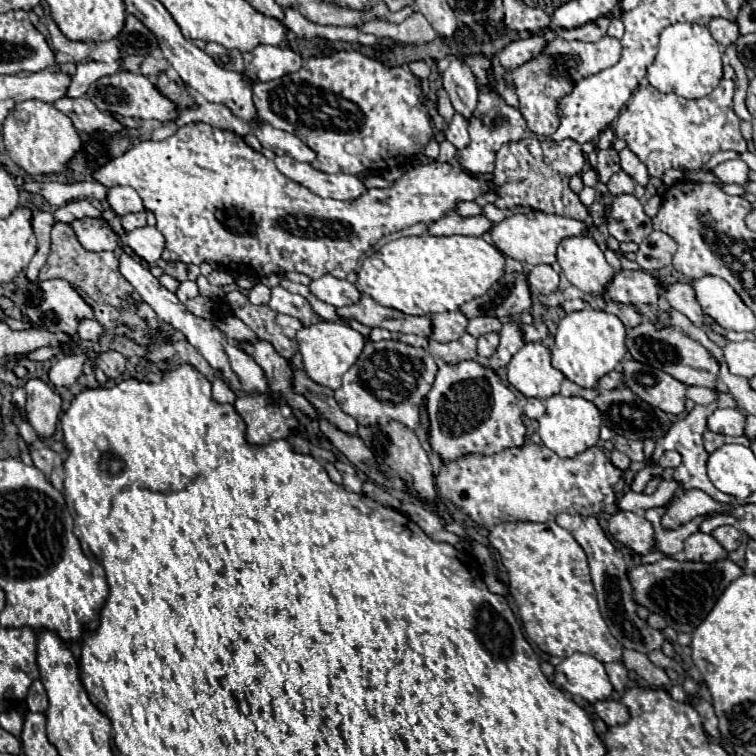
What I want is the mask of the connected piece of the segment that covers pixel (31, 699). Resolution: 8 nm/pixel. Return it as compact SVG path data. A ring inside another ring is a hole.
M35 680L29 688L29 694L27 694L27 708L31 712L45 712L49 708L49 702L47 702L47 694L45 694L45 688L39 680Z

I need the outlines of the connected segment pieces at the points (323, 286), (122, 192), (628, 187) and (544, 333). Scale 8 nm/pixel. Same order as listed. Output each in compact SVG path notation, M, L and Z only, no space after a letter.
M325 274L317 280L313 280L309 290L319 300L323 300L327 304L333 304L335 308L355 304L361 298L361 292L355 288L355 284L351 284L347 280L341 280L341 278L335 278L331 274Z
M113 186L113 188L109 188L107 202L113 208L113 212L121 214L121 216L125 216L129 212L141 212L143 210L143 202L131 186Z
M623 170L613 174L611 180L607 182L607 188L613 196L619 196L619 194L627 194L627 192L633 192L635 190L635 182L631 176L627 176Z
M543 322L539 324L529 324L529 326L523 326L523 336L527 342L541 342L549 336L549 330Z

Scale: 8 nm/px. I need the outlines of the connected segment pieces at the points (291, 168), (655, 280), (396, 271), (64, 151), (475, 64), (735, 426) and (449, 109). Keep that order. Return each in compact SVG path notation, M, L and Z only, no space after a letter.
M277 156L275 164L281 174L307 186L321 198L355 200L367 192L363 180L353 174L321 174L319 170L313 170L309 164L301 164L289 156Z
M621 270L615 274L613 282L605 290L603 298L623 302L623 304L655 304L659 290L665 288L659 276L647 274L643 270Z
M405 236L399 240L393 240L381 250L377 250L373 256L367 256L359 270L357 284L361 286L363 294L369 294L373 300L377 300L381 306L395 308L403 314L421 316L421 314L437 314L447 310L459 310L465 302L485 294L497 278L501 278L505 266L505 256L487 244L483 238L469 238L469 236Z
M25 100L15 104L3 122L3 142L11 160L29 174L61 172L81 146L73 122L63 112L41 100Z
M475 54L475 56L461 58L461 60L465 60L465 62L471 66L473 74L477 76L479 82L485 82L485 72L491 70L491 60L489 60L489 58L485 58L485 56L481 56L481 54Z
M717 408L707 418L709 430L725 436L743 436L743 422L745 416L737 408Z
M439 90L439 102L437 102L437 110L439 110L439 114L449 122L449 118L453 116L453 106L451 106L451 102L449 102L449 98L447 98L447 94L445 94L445 90Z

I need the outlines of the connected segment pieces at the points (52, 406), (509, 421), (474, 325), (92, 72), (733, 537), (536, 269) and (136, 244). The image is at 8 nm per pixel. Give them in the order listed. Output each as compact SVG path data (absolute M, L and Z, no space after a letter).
M39 378L27 380L25 390L27 390L25 410L27 410L27 418L29 418L31 426L35 428L37 434L51 436L55 432L55 424L57 424L59 412L61 412L59 394L55 394L53 388Z
M437 360L437 366L439 372L427 394L427 414L429 444L443 462L451 462L467 454L491 456L505 448L523 446L523 406L519 406L515 394L501 382L493 368L475 360L459 364Z
M477 316L477 318L469 320L467 332L469 332L471 336L479 338L479 336L483 336L483 334L487 334L487 332L499 332L501 326L503 326L503 324L501 324L499 318L495 318L495 316Z
M87 58L87 60L81 60L77 64L77 72L73 76L73 82L69 86L69 92L67 96L69 98L79 98L83 96L87 90L89 90L89 84L97 82L99 80L99 62L93 60L93 58Z
M719 526L719 528L715 528L711 534L717 538L717 542L719 542L727 552L737 550L739 544L741 544L741 532L739 532L737 528L733 528L733 526Z
M533 266L529 270L529 284L535 288L539 294L551 294L557 292L559 288L559 274L553 266Z
M143 226L123 236L123 244L127 244L139 258L145 262L157 262L165 250L165 238L157 228Z

